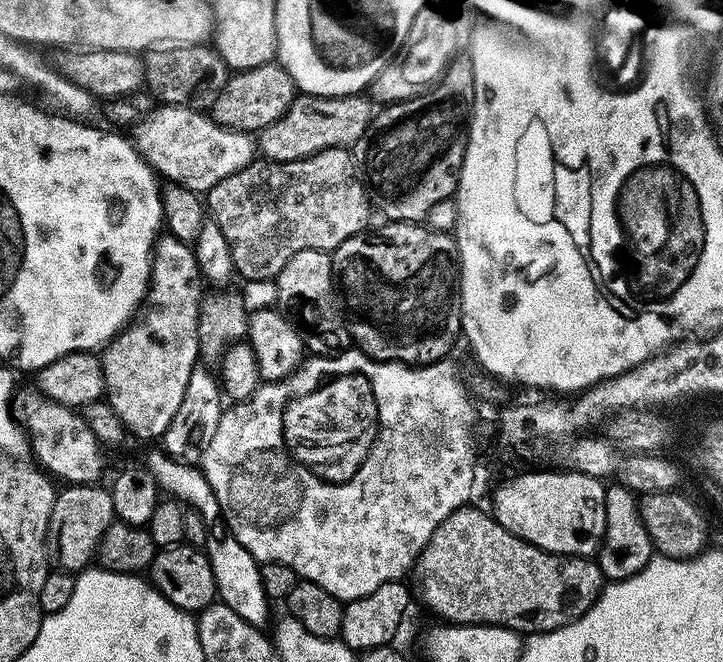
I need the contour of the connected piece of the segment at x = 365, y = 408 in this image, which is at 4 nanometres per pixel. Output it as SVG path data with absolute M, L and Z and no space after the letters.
M352 368L344 372L322 372L318 378L314 378L314 386L308 386L300 394L300 400L292 408L288 408L284 432L294 452L298 452L298 456L306 458L312 464L322 464L328 478L342 480L350 476L366 458L364 452L374 440L374 402L368 384Z

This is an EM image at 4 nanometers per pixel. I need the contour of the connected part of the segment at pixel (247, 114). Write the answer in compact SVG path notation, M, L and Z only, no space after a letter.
M279 62L236 70L228 77L222 94L214 98L210 115L213 120L239 132L259 134L264 128L282 118L298 94L297 87L284 65Z

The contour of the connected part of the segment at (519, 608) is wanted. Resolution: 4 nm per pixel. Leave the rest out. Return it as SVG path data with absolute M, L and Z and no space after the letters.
M465 506L454 510L450 514L450 518L441 522L438 530L434 530L434 534L430 534L430 542L426 542L426 546L420 551L420 557L416 560L410 573L411 579L416 579L416 588L414 584L415 599L421 600L434 615L441 616L441 621L450 624L494 624L503 628L513 628L521 634L535 634L537 632L553 632L555 628L566 626L570 622L582 618L582 614L586 614L586 610L590 610L590 606L594 606L594 602L606 587L604 575L595 559L587 556L563 556L542 550L538 546L510 534L510 530L506 530L506 526L499 524L485 509L483 512L480 508L472 507Z

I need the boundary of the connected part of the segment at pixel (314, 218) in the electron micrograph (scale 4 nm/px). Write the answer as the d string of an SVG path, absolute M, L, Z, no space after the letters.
M327 148L294 162L253 159L242 170L222 178L206 193L206 212L218 224L233 255L235 275L244 280L275 281L282 266L301 250L332 253L346 238L369 227L370 193L358 171L355 155L348 148Z

